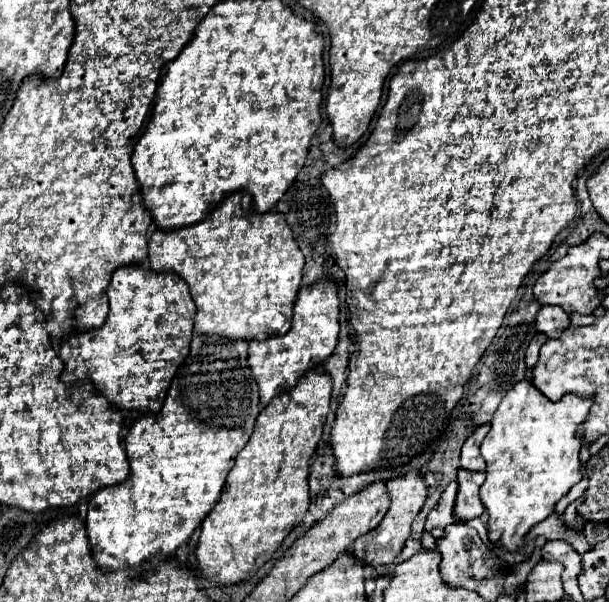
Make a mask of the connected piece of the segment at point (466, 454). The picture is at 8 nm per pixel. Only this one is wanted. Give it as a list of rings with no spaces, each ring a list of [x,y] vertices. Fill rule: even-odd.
[[[489,423],[485,425],[479,425],[465,441],[463,449],[461,449],[461,467],[467,469],[467,471],[483,471],[485,469],[485,461],[479,453],[479,445],[481,441],[485,439],[487,435],[487,429],[489,429]]]

